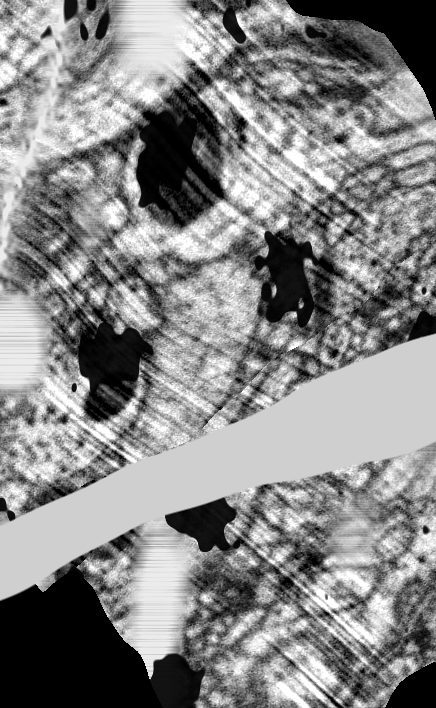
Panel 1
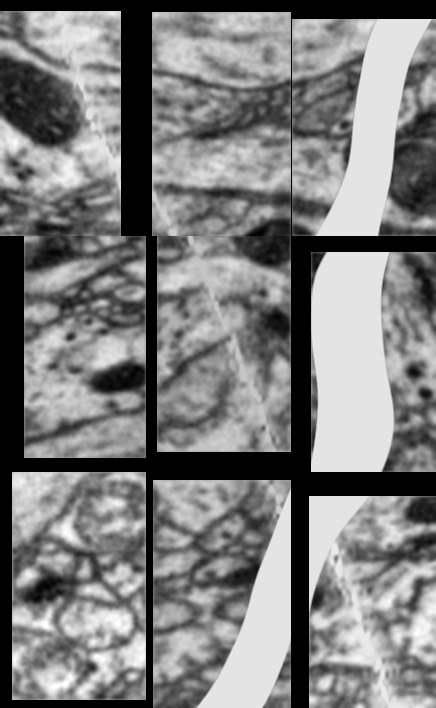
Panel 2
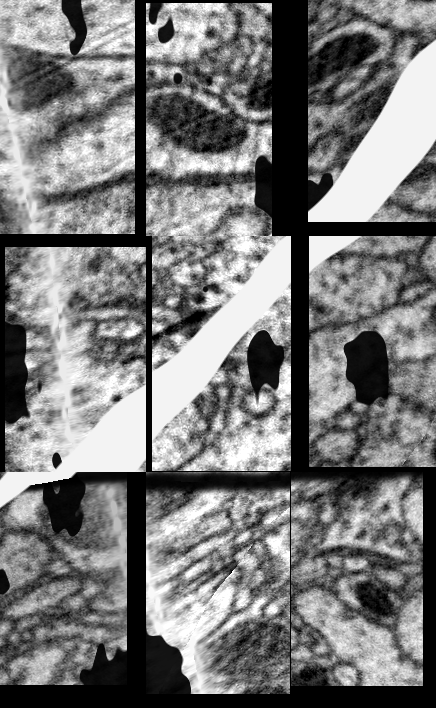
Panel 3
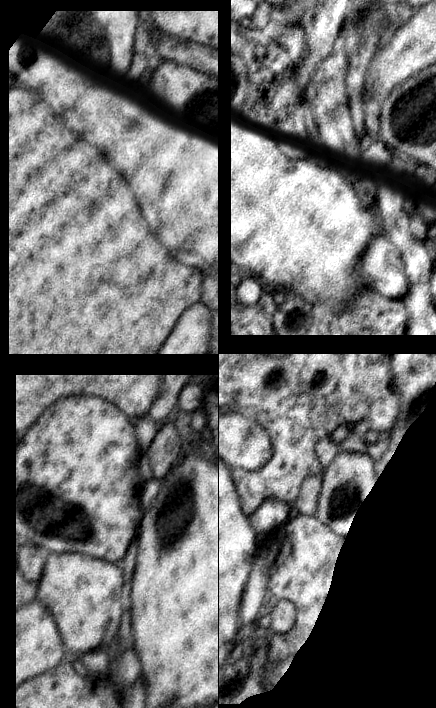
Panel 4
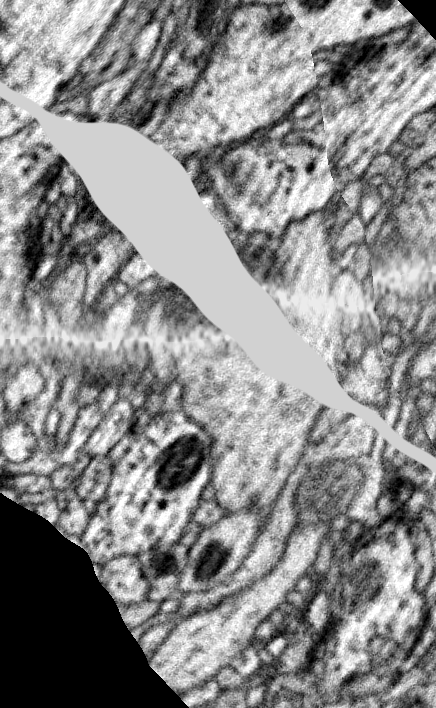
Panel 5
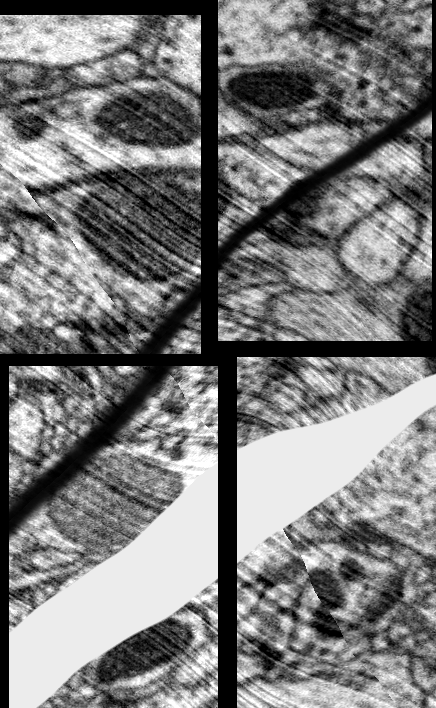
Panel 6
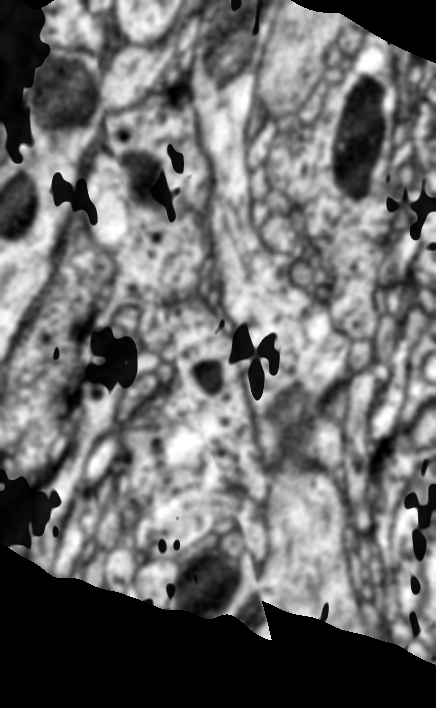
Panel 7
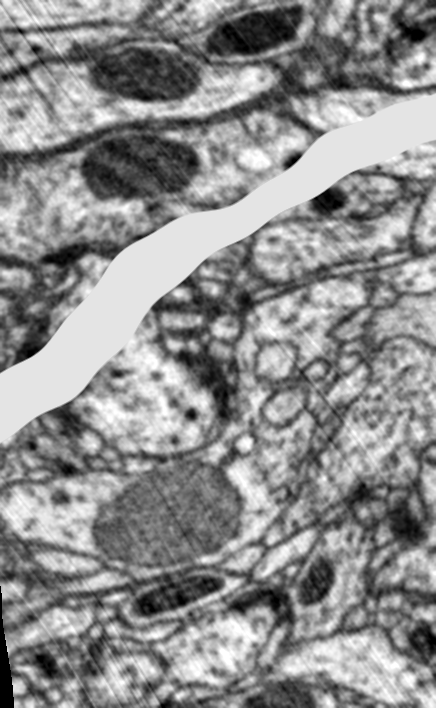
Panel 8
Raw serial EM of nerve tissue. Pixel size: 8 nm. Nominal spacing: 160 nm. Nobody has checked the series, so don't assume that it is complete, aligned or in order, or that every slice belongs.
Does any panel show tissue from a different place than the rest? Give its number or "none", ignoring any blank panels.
4

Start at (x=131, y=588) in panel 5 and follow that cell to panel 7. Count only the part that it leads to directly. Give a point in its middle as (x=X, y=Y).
(x=157, y=580)

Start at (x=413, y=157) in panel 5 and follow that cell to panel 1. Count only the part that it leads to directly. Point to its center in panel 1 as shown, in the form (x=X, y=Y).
(x=414, y=176)

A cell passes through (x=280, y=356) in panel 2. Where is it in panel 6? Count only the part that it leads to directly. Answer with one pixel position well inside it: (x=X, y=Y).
(x=315, y=381)

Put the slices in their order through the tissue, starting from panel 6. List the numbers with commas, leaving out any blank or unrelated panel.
6, 8, 3, 7, 2, 1, 5

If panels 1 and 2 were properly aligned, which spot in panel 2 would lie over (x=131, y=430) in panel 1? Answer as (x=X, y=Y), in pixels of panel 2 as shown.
(x=78, y=421)

